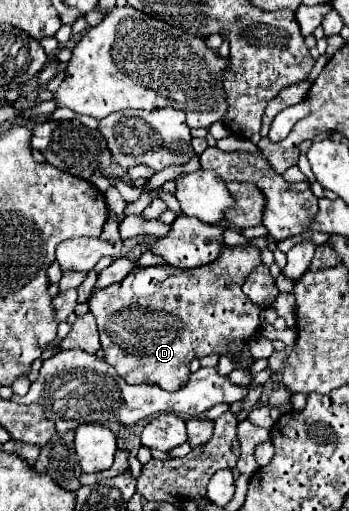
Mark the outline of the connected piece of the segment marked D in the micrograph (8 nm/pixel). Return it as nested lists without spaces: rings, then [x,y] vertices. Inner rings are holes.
[[[223,246],[219,256],[197,268],[177,268],[169,264],[157,264],[149,268],[137,268],[121,282],[93,292],[89,298],[89,310],[93,312],[105,360],[117,370],[117,374],[131,382],[155,382],[163,390],[177,390],[189,378],[189,362],[209,354],[229,354],[237,360],[237,368],[251,368],[255,362],[249,350],[249,340],[259,332],[261,306],[253,304],[241,290],[245,278],[261,266],[261,250],[255,246]]]

